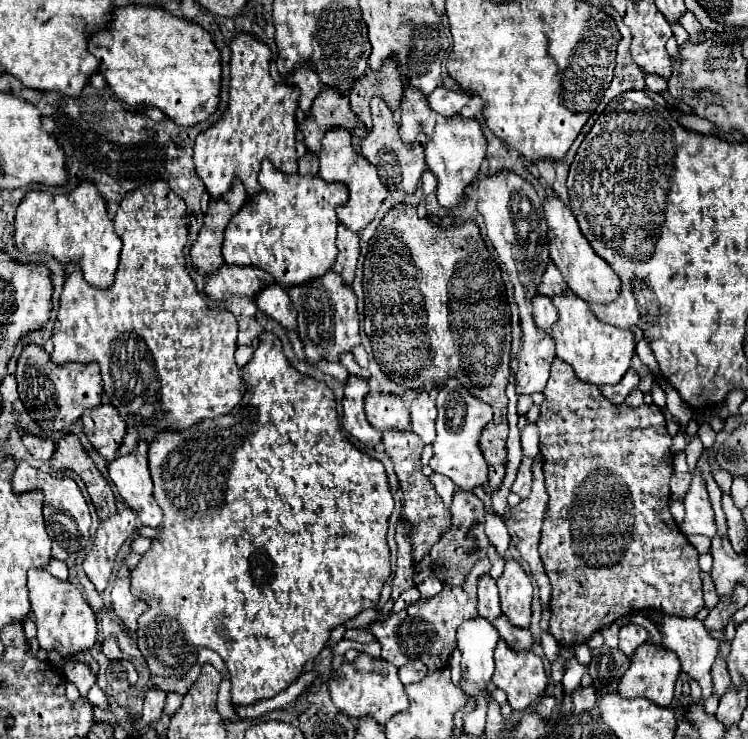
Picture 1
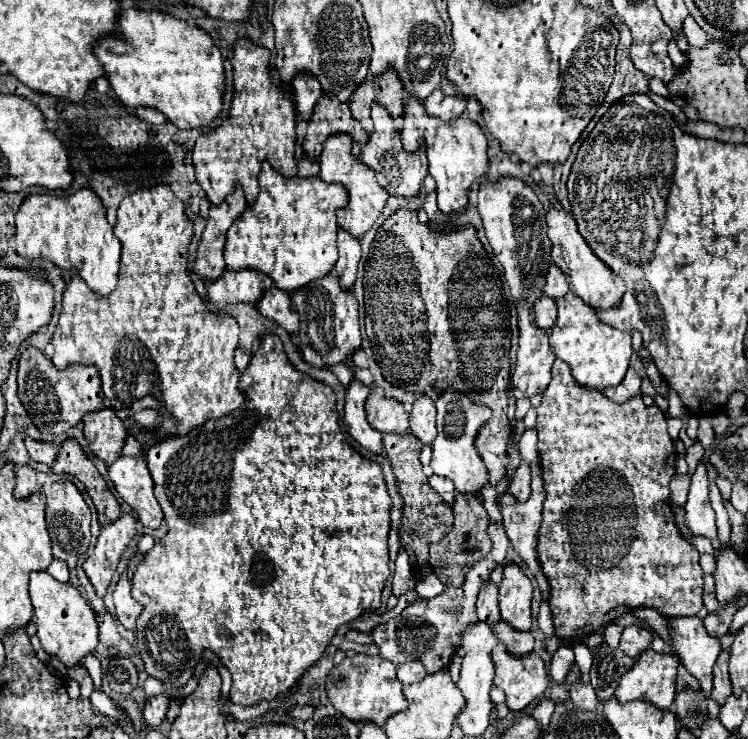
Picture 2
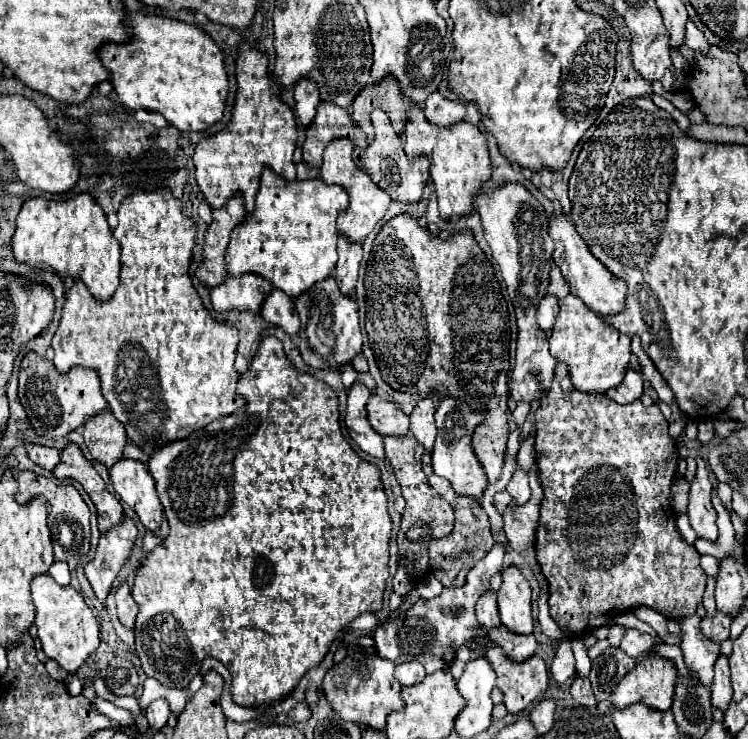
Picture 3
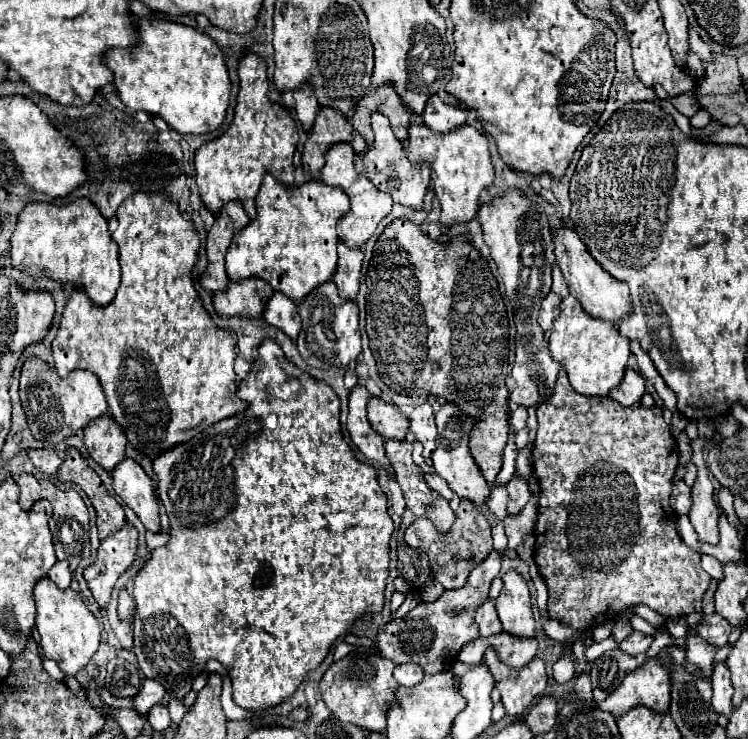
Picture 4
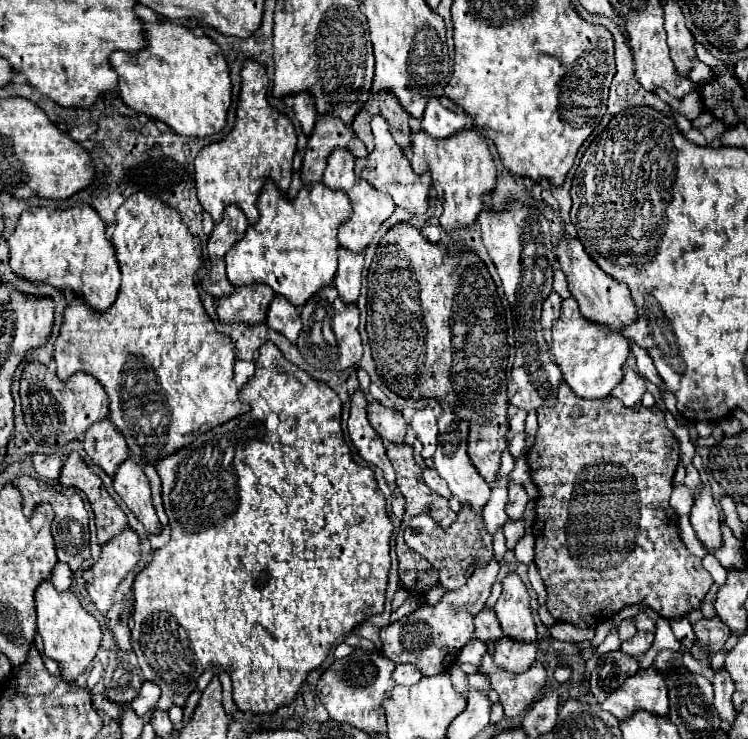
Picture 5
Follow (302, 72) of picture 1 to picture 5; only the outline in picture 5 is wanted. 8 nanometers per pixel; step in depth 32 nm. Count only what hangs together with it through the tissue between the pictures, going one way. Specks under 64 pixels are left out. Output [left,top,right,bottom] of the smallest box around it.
[294,92,316,136]

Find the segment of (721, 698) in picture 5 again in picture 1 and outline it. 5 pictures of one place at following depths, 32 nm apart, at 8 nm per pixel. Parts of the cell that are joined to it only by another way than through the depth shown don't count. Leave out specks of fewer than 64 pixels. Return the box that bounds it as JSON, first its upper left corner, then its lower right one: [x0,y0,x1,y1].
[712,642,730,696]

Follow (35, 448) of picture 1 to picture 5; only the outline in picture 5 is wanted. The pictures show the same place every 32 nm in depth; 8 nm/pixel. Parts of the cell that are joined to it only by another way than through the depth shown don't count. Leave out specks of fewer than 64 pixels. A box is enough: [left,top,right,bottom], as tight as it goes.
[32,454,64,482]

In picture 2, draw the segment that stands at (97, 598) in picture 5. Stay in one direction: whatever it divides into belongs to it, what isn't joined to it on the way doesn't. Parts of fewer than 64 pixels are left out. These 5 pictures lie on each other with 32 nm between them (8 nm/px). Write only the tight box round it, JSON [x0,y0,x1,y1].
[84,514,136,598]

